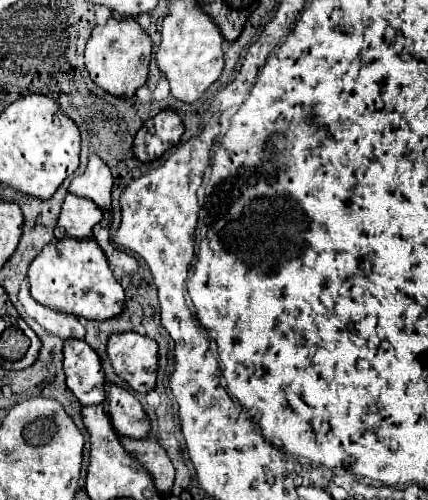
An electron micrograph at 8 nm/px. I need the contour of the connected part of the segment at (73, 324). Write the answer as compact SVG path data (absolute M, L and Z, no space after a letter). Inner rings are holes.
M22 281L18 299L24 305L24 311L32 319L36 319L52 335L56 335L60 339L84 339L84 325L82 325L82 321L78 317L72 317L72 315L66 315L66 313L50 311L48 307L40 305L38 301L34 301L30 297L30 293L28 293L28 281Z

